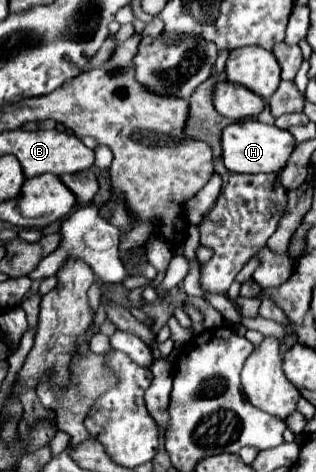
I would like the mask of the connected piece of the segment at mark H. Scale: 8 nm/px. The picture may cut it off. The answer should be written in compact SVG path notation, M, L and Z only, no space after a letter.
M245 119L231 123L221 135L223 161L229 171L235 173L279 173L295 149L295 139L289 131L281 131L275 125L265 125L257 119Z

